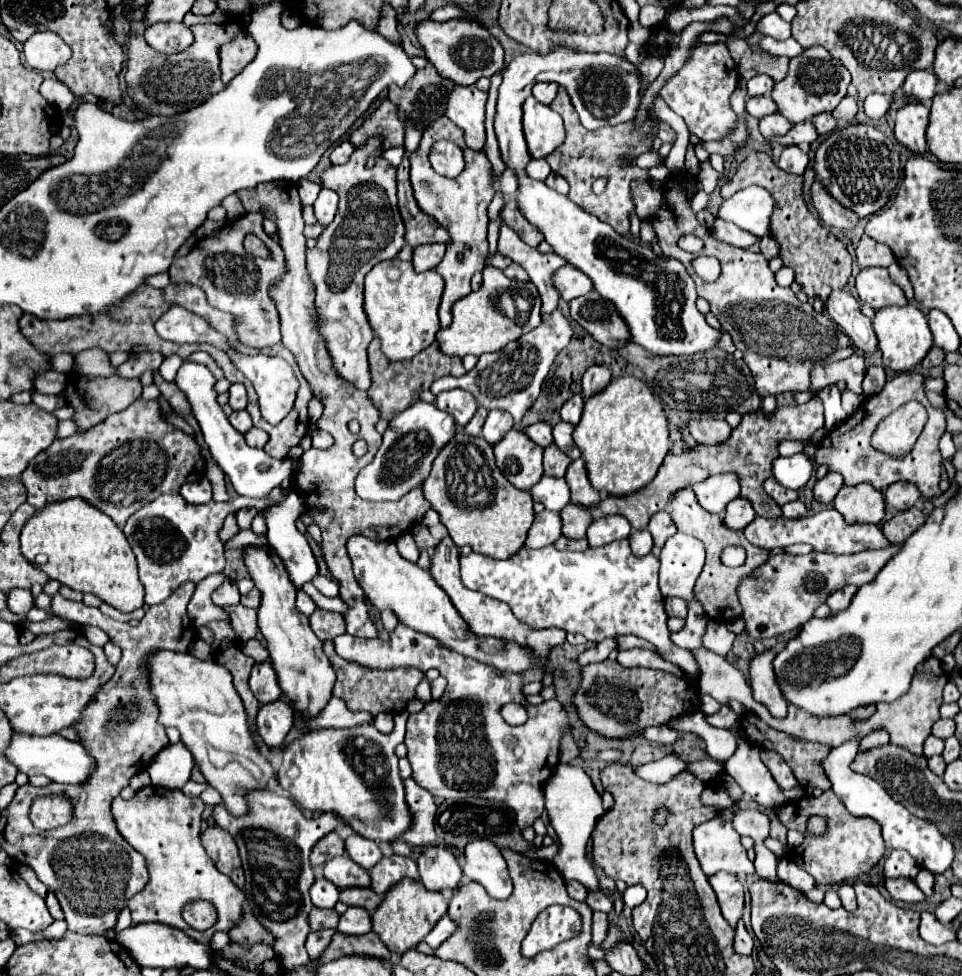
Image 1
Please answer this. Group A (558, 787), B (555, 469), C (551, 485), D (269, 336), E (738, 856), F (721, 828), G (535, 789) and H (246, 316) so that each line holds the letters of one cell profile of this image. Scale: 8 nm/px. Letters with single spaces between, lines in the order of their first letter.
A
B
C
D H
E F
G

